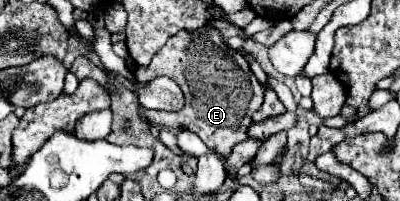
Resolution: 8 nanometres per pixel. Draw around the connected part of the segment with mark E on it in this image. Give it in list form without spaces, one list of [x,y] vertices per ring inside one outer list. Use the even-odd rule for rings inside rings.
[[[201,27],[197,31],[179,31],[167,41],[165,47],[151,59],[147,67],[135,71],[138,81],[149,82],[165,75],[181,87],[185,95],[185,107],[181,113],[149,111],[139,105],[139,117],[143,121],[157,121],[157,125],[173,129],[189,129],[197,133],[207,147],[215,147],[221,155],[229,155],[233,145],[247,139],[247,127],[251,125],[251,115],[263,103],[263,87],[251,73],[247,59],[239,51],[227,49],[227,41],[217,27]]]

